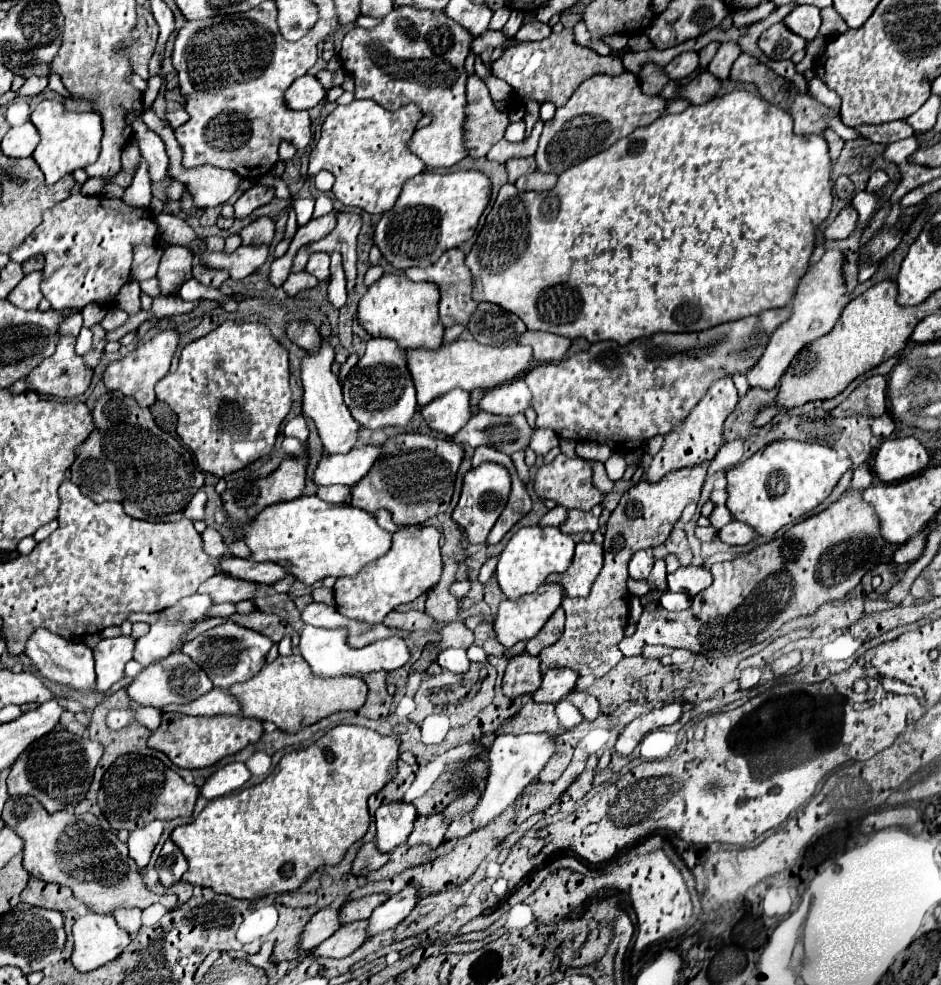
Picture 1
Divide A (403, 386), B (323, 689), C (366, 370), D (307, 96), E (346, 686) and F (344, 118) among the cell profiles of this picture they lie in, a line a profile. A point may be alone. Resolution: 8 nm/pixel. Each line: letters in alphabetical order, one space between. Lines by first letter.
A C
B E
D
F

